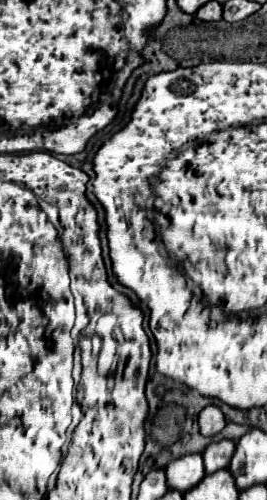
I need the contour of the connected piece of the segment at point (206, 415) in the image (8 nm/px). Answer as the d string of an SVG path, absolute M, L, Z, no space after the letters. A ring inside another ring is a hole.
M215 405L205 407L199 413L199 419L197 421L199 421L199 433L203 437L213 437L213 435L217 435L225 427L225 417L223 417L221 409L215 407Z

